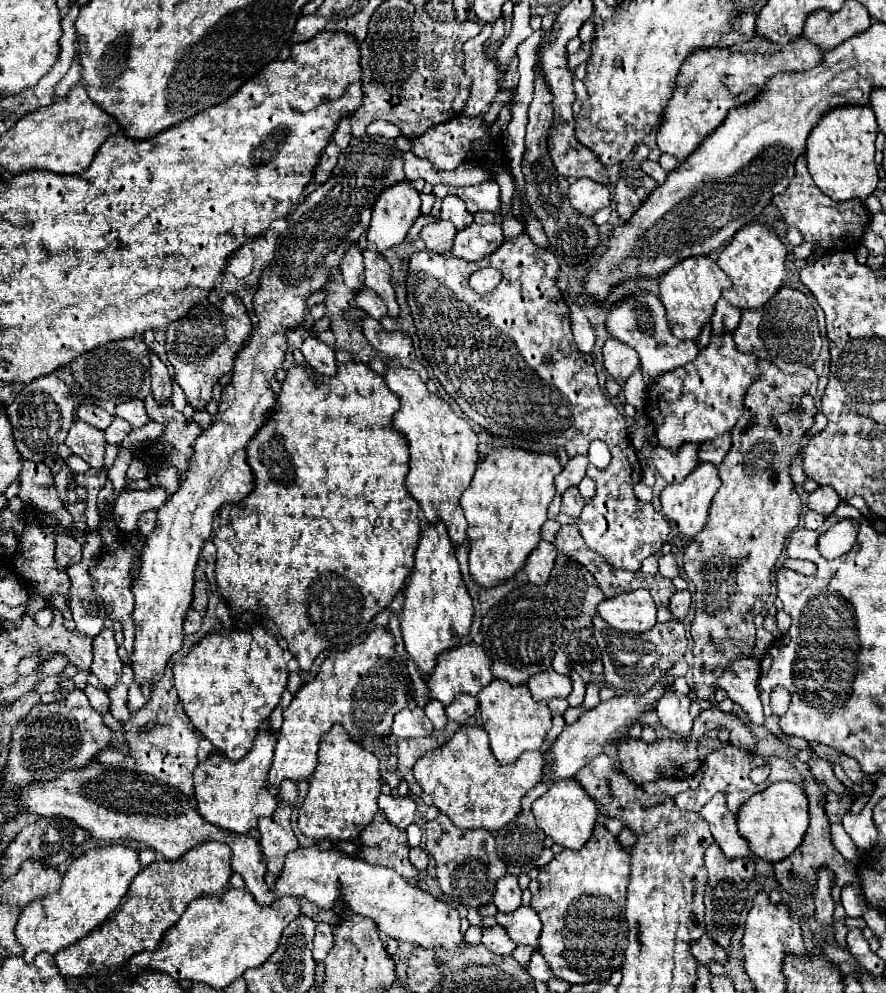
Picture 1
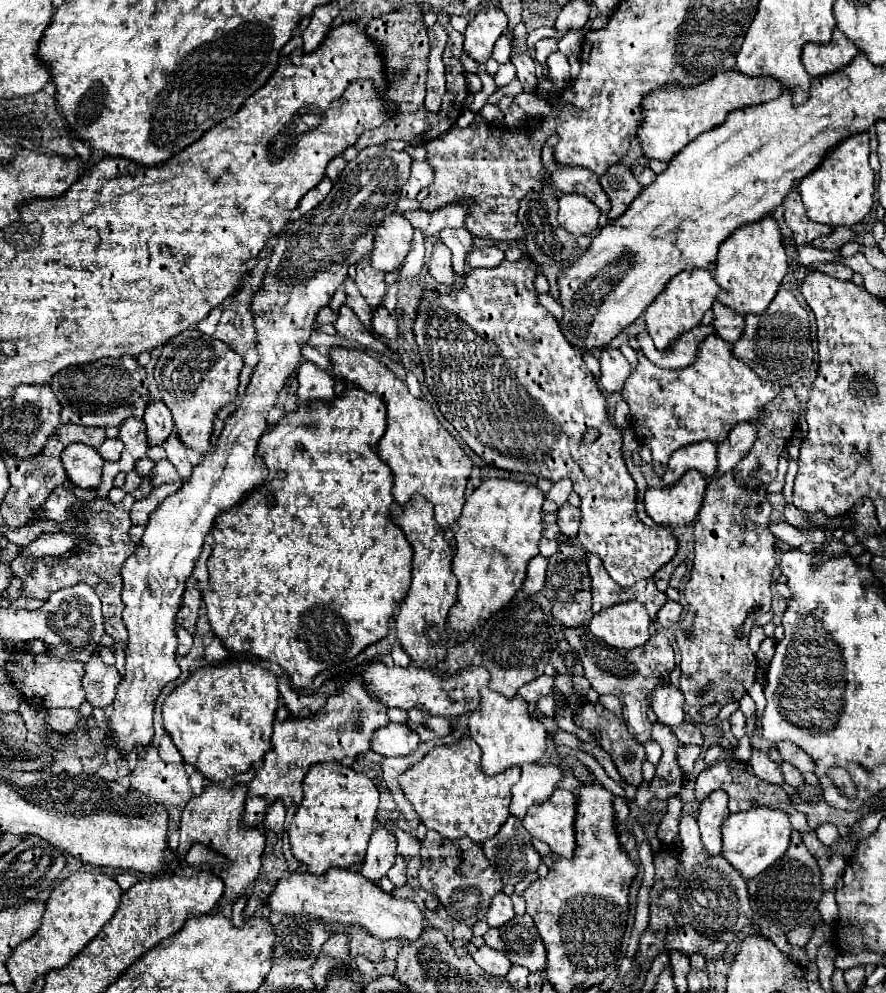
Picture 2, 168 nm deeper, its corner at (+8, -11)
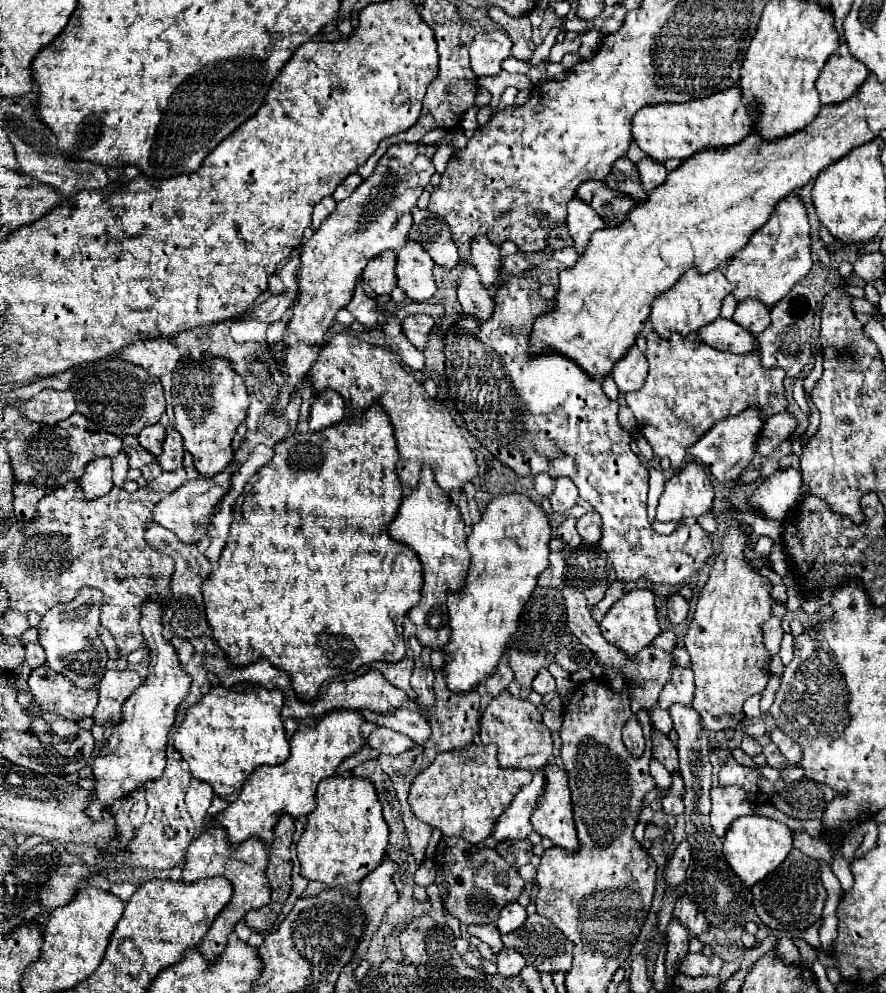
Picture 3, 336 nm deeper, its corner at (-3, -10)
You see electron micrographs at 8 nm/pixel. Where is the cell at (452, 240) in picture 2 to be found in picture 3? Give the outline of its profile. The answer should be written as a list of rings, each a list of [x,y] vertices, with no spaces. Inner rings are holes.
[[[477,237],[471,243],[471,263],[477,269],[481,283],[485,287],[495,285],[499,281],[499,267],[501,267],[501,255],[499,247],[493,245],[487,237]]]

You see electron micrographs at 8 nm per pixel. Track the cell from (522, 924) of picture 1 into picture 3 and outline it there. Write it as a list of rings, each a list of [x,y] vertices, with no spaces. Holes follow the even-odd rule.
[[[539,913],[529,915],[517,931],[503,935],[501,941],[503,947],[519,951],[527,965],[535,967],[539,973],[567,973],[571,967],[573,943]]]

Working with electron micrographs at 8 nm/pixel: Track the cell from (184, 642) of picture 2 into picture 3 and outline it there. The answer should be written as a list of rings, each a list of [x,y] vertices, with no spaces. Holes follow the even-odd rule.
[[[171,637],[171,645],[175,647],[175,651],[177,651],[177,655],[179,655],[179,661],[181,661],[181,665],[185,667],[187,665],[187,661],[193,657],[193,653],[195,653],[195,649],[193,649],[193,645],[187,641],[187,639],[181,639],[181,637]]]

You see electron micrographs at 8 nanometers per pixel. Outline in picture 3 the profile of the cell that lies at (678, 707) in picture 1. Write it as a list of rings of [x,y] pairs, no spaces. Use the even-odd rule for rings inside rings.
[[[675,667],[671,679],[665,683],[661,695],[659,695],[659,707],[669,709],[675,703],[691,707],[693,703],[693,671]]]

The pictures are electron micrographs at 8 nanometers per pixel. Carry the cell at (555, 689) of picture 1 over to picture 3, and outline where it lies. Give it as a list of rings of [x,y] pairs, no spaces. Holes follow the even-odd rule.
[[[541,669],[539,675],[533,681],[533,691],[545,695],[549,691],[555,691],[555,677],[549,673],[549,669]]]

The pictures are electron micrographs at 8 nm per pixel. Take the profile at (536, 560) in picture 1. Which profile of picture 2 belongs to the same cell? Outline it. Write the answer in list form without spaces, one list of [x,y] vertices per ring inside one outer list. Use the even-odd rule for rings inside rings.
[[[536,556],[530,560],[526,580],[524,580],[524,592],[536,594],[542,590],[544,578],[546,578],[546,564],[548,564],[548,560],[544,556]]]

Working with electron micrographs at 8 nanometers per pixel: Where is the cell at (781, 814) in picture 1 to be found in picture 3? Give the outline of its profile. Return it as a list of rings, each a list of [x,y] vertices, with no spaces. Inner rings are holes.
[[[745,815],[735,819],[723,839],[725,859],[749,887],[765,879],[765,875],[769,875],[775,867],[779,867],[791,849],[793,849],[793,831],[783,823],[761,815]]]

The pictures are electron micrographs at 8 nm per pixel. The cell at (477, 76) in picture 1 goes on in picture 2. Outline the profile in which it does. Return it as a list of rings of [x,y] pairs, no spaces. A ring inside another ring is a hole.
[[[508,62],[508,64],[502,64],[500,66],[500,70],[498,70],[498,74],[496,74],[496,86],[500,88],[500,86],[506,86],[506,84],[510,84],[512,80],[516,78],[516,68]]]

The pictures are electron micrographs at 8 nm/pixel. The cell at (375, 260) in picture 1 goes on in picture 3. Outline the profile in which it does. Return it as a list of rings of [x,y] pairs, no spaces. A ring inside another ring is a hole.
[[[385,251],[371,259],[363,271],[363,281],[373,289],[375,295],[389,295],[395,287],[395,251]]]

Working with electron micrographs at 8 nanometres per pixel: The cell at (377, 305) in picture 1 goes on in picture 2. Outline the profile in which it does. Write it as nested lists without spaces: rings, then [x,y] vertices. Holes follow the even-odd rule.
[[[376,308],[374,318],[372,318],[372,330],[378,336],[382,336],[384,340],[396,340],[398,338],[398,320],[386,308]]]

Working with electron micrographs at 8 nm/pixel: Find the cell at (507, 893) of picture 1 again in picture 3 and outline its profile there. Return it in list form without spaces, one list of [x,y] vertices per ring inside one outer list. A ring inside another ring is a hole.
[[[517,901],[505,905],[501,909],[501,915],[497,919],[497,927],[501,933],[509,933],[509,931],[515,931],[517,927],[521,927],[527,919],[527,911],[523,905],[519,905]]]

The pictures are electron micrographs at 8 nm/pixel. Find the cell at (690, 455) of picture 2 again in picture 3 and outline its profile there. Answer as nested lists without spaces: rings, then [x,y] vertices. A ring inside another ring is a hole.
[[[751,407],[737,417],[729,417],[725,421],[715,423],[693,447],[689,447],[687,453],[693,461],[709,467],[717,481],[735,481],[739,477],[739,473],[753,459],[755,441],[757,441],[757,435],[759,435],[761,427],[763,427],[763,417],[759,415],[757,409]]]

